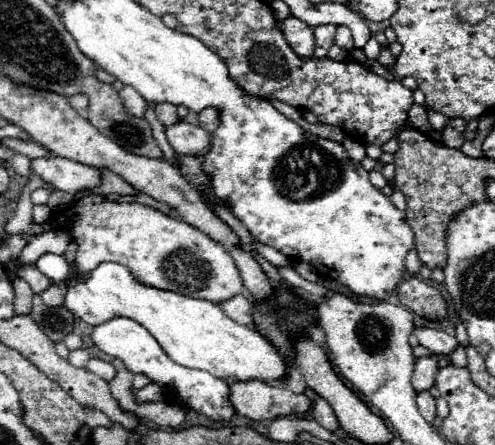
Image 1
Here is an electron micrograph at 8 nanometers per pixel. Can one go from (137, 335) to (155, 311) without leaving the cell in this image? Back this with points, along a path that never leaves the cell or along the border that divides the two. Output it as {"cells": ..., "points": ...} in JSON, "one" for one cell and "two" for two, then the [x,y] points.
{"cells":"two","points":[[93,327],[120,316],[131,318],[144,326],[156,338],[164,352],[176,364],[181,364],[186,366],[186,368],[210,372]]}

